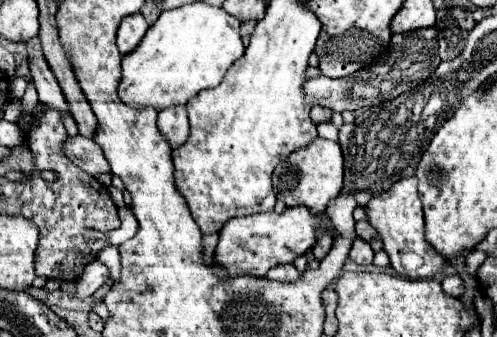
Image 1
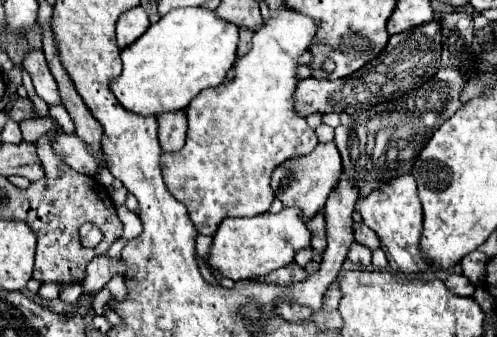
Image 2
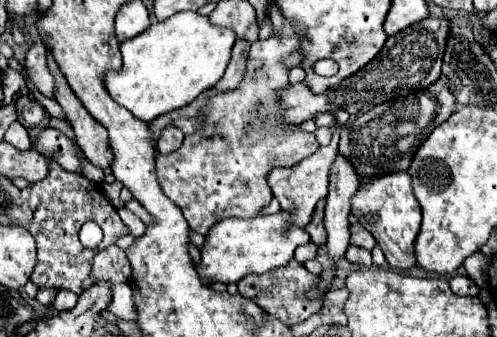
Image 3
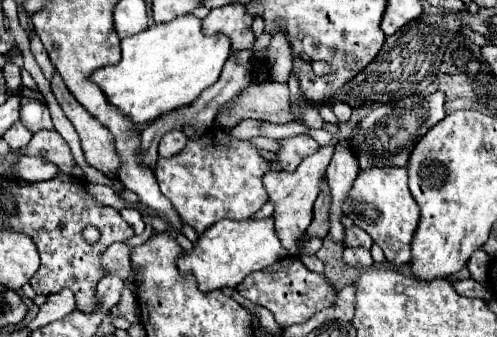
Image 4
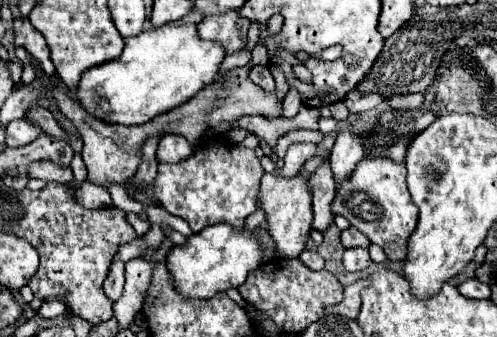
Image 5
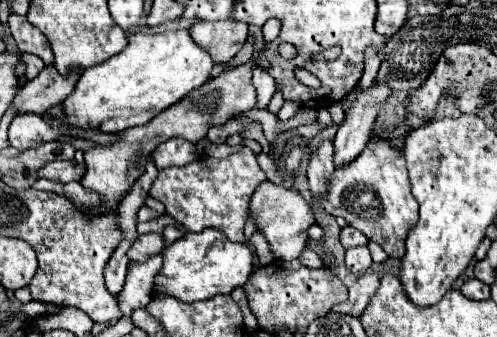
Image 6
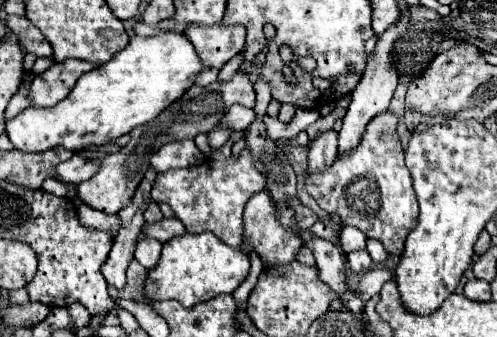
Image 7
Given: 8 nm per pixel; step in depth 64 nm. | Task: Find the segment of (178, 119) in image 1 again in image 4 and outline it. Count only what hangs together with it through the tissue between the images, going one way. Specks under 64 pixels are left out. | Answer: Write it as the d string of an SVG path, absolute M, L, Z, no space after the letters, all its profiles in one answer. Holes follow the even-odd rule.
M172 130L168 134L164 134L164 138L160 140L160 146L158 146L158 154L162 158L172 158L176 154L182 152L184 144L188 142L188 138L184 136L182 130Z

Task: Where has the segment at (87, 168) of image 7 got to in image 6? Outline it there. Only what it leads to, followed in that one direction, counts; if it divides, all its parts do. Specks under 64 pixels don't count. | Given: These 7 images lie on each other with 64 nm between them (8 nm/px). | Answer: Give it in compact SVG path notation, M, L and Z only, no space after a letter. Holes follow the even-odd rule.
M50 162L46 164L40 172L40 178L50 178L50 180L56 180L56 182L72 182L72 180L82 180L82 176L86 174L86 166L82 164L74 164L74 162Z

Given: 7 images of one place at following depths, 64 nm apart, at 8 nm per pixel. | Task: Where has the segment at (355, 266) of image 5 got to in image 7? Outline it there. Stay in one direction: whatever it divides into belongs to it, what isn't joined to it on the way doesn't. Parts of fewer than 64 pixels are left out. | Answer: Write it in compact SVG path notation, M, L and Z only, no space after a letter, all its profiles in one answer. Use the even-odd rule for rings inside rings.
M356 250L356 252L348 254L346 258L348 258L348 268L356 274L362 274L364 270L368 270L372 266L372 258L366 250Z

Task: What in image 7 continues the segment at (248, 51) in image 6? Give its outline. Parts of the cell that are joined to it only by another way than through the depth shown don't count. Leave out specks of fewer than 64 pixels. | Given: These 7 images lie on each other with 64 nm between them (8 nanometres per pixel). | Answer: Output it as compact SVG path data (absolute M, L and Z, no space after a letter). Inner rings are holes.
M236 54L222 70L220 70L220 74L218 74L218 80L232 80L232 76L238 72L238 68L240 68L240 54Z

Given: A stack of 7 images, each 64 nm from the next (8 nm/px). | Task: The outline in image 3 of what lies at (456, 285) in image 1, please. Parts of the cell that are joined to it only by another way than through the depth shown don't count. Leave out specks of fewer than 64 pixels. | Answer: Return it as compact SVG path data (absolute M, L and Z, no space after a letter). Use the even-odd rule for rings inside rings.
M464 276L450 278L450 288L458 296L478 296L480 294L480 288L474 284L474 280L464 278Z

